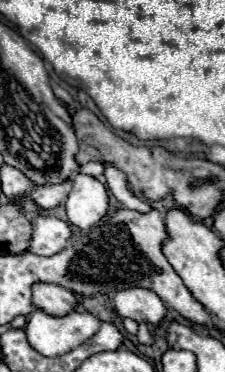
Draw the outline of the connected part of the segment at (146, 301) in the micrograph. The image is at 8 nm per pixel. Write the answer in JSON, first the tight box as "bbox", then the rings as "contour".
{"bbox":[114,287,166,323],"contour":[[[132,287],[122,289],[114,295],[114,305],[120,317],[130,317],[140,323],[160,323],[166,317],[166,307],[162,305],[162,299],[144,287]]]}

